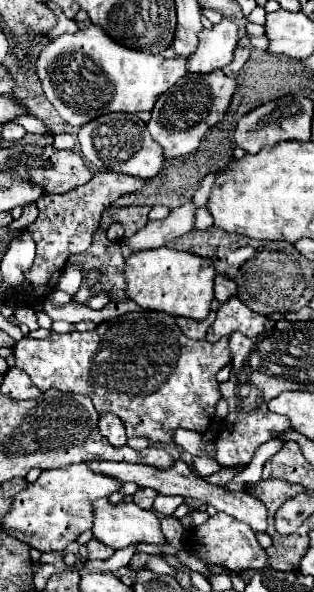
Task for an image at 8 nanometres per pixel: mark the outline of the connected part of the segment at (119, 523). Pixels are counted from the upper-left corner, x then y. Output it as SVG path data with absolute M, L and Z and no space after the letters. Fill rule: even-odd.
M97 499L93 501L93 535L101 543L105 543L111 549L123 549L131 543L155 543L155 545L165 545L165 537L159 527L159 517L153 511L145 511L135 503L111 503L109 499Z

